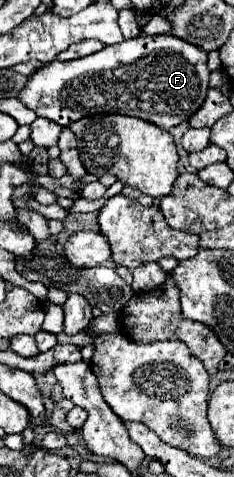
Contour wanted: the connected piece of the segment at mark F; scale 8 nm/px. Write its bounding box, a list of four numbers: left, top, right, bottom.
[20,35,210,129]

